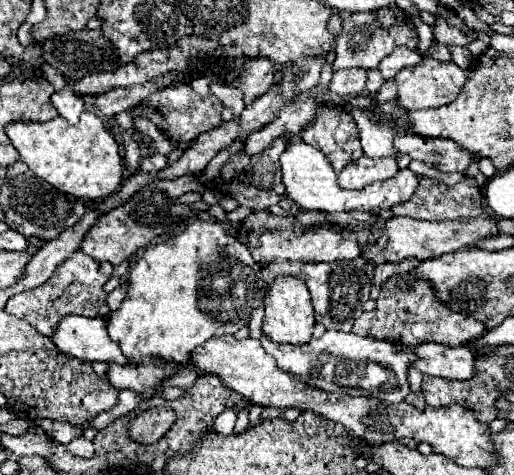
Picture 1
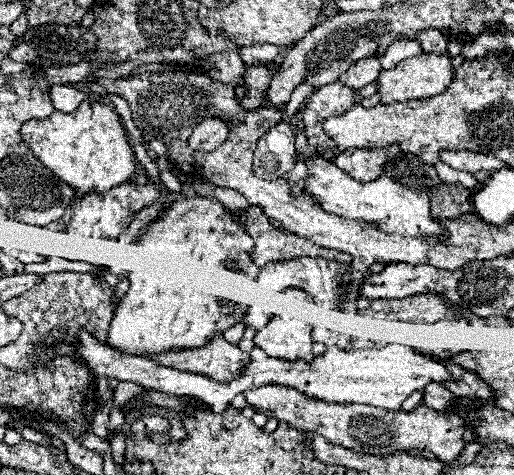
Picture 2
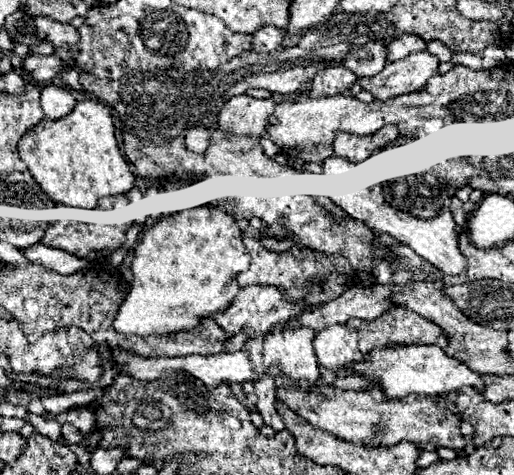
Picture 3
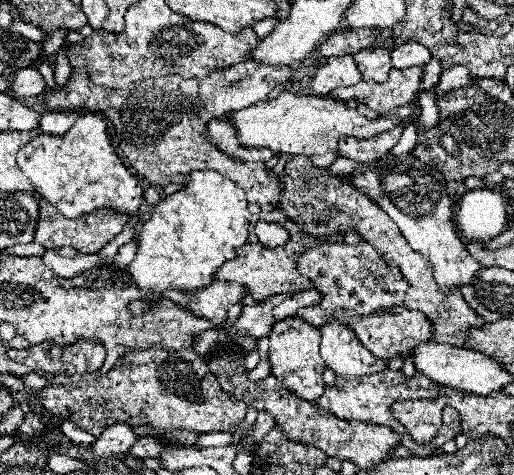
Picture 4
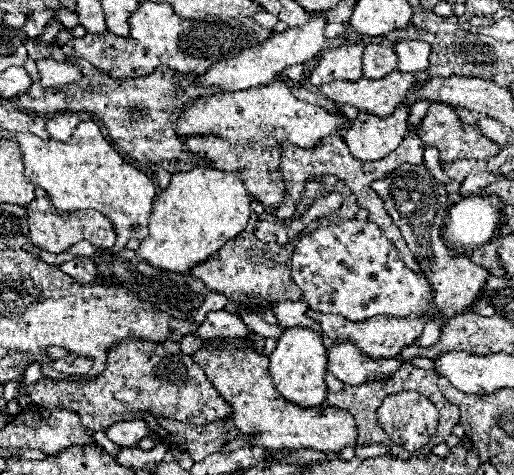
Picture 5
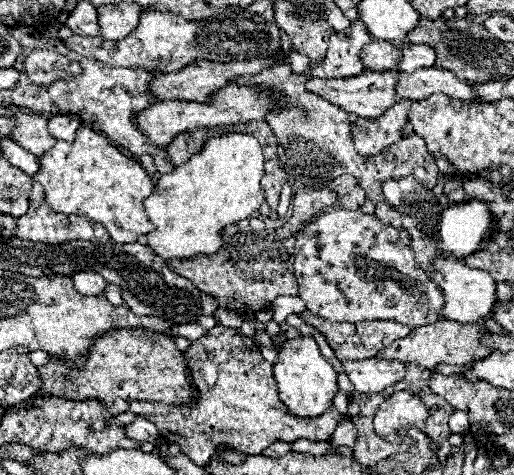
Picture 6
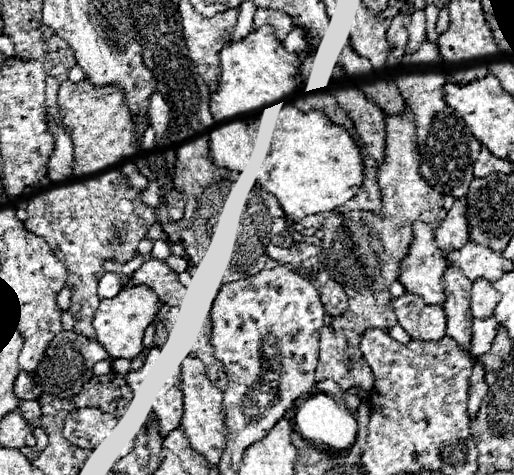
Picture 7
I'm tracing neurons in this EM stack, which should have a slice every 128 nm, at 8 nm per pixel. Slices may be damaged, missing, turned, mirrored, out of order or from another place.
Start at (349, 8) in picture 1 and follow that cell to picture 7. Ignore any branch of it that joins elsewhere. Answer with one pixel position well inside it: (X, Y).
(513, 312)

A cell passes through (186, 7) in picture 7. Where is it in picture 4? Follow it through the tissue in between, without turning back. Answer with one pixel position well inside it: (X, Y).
(53, 230)

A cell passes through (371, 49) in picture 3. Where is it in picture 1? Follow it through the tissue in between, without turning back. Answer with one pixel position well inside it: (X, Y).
(351, 82)

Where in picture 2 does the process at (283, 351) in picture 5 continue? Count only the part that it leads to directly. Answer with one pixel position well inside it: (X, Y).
(289, 337)

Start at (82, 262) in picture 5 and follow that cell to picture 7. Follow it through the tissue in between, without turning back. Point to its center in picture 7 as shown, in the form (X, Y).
(159, 111)

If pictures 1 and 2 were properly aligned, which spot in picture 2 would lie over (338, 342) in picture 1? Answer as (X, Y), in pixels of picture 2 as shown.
(336, 351)

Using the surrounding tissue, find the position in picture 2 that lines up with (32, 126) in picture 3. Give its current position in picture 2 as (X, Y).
(37, 122)

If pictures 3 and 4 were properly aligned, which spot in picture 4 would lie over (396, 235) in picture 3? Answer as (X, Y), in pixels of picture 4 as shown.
(394, 223)

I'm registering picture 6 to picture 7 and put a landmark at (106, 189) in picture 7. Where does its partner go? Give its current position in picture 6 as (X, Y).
(188, 358)

